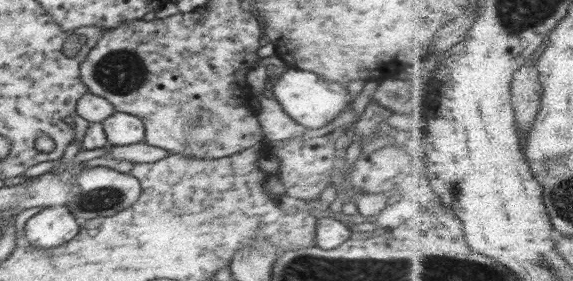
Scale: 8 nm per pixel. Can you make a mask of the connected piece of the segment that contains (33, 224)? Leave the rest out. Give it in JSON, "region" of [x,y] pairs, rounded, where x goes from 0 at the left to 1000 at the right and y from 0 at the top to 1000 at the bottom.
{"region":[[[115,726],[80,737],[44,794],[42,858],[65,883],[98,883],[122,861],[140,808]]]}

